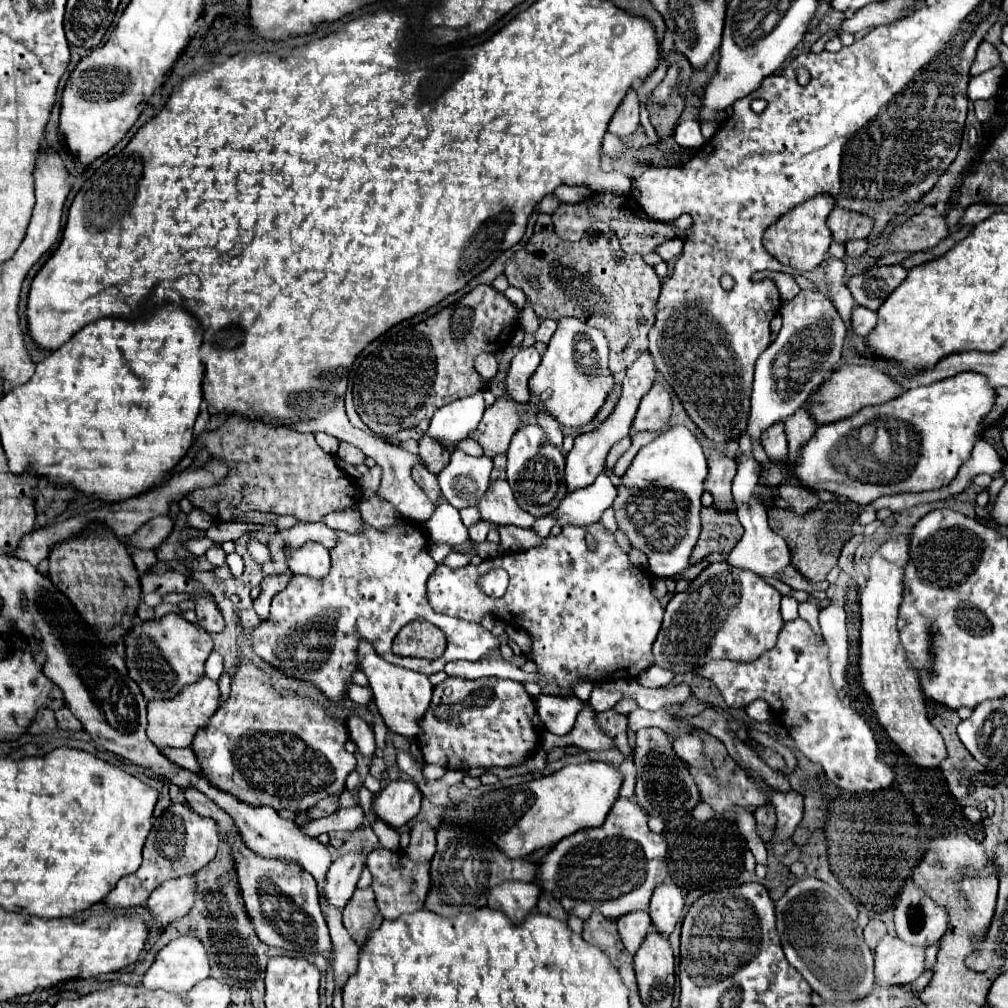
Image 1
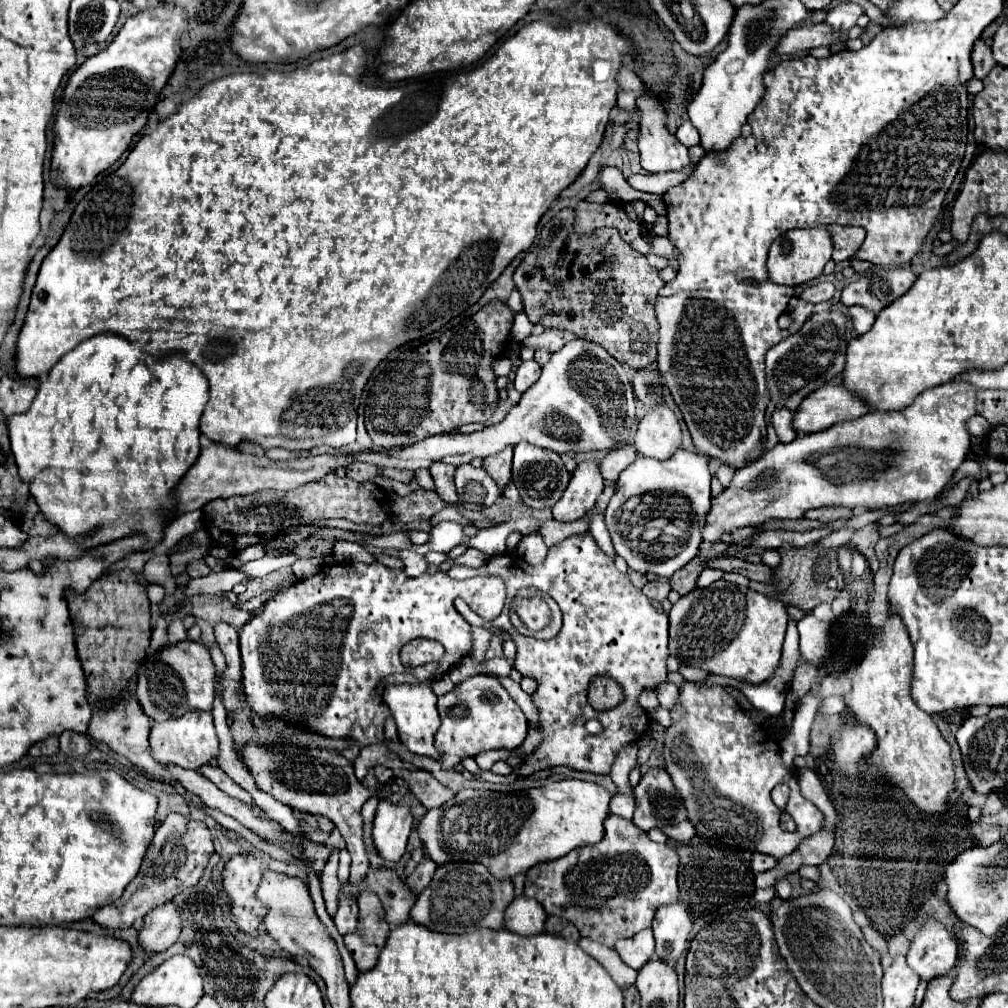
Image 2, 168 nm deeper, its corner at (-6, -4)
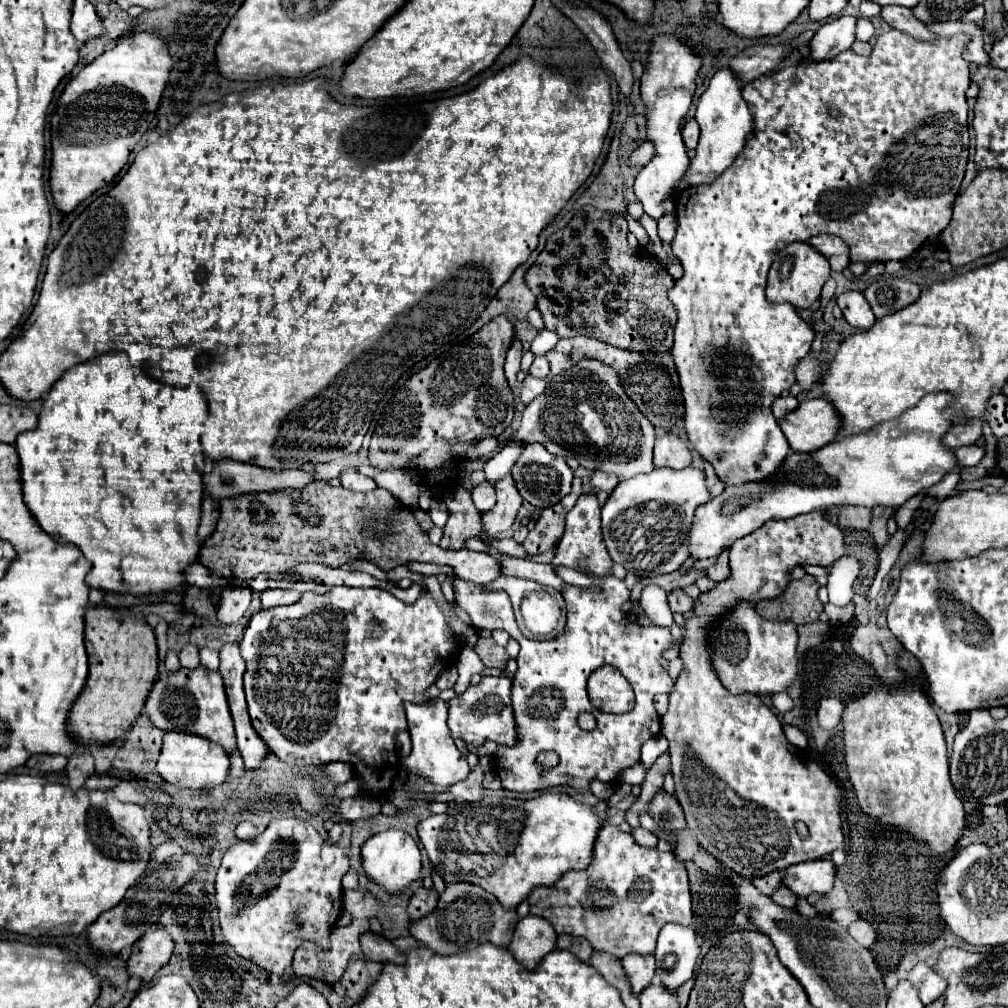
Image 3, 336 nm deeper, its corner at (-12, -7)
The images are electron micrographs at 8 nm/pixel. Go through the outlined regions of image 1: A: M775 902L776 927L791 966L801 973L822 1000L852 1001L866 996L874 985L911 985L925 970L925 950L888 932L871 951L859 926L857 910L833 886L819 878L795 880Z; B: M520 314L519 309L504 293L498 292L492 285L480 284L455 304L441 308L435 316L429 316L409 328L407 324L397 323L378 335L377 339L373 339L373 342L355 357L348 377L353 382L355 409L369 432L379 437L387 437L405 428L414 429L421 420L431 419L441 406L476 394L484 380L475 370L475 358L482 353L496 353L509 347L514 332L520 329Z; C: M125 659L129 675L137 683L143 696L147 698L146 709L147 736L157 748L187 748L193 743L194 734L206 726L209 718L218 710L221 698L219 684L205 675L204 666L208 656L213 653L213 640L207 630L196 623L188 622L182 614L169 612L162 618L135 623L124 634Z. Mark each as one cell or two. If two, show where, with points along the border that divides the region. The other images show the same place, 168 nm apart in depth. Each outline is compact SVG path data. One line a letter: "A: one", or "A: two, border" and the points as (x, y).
A: two, border (874, 951), (873, 976), (877, 983)
B: one
C: two, border (204, 675), (193, 683), (187, 683), (170, 698), (153, 698), (148, 701)

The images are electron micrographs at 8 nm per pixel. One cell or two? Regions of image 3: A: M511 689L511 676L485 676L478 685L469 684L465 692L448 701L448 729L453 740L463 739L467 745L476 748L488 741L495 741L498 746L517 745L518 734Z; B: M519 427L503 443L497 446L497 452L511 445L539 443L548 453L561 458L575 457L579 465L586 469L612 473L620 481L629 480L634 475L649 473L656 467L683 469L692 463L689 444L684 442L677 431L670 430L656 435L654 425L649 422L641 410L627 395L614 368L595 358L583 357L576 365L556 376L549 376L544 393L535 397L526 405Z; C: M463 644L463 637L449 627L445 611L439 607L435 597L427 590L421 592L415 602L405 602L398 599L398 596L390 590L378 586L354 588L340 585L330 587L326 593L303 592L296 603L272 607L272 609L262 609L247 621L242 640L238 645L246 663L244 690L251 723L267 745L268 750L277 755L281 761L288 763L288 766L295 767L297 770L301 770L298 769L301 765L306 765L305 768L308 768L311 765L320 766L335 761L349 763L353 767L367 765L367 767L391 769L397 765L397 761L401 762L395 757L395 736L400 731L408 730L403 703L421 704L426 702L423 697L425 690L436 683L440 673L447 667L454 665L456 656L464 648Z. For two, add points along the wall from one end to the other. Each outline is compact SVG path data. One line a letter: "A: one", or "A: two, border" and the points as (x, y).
A: one
B: two, border (657, 435), (653, 441), (652, 462), (654, 465)
C: one

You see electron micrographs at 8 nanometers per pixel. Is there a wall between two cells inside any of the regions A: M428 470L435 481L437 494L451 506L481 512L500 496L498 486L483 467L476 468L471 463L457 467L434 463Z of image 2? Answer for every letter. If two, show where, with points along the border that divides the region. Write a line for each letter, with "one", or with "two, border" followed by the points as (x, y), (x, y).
A: two, border (456, 467), (453, 473), (453, 482), (458, 501), (462, 506)

